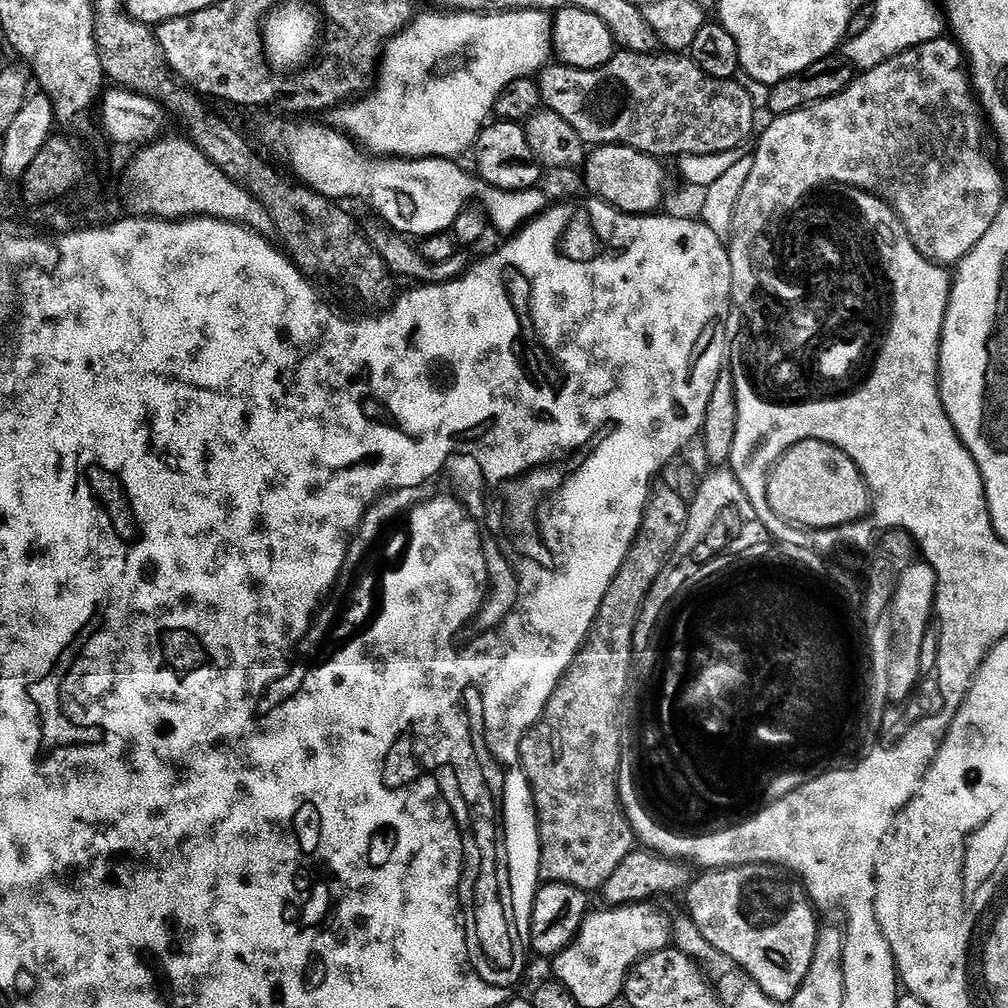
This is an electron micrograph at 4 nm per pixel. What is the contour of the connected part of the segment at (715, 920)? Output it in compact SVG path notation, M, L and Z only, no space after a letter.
M736 864L733 868L701 871L686 889L687 915L695 922L698 930L702 930L702 938L706 938L710 946L722 950L722 954L734 958L736 965L770 998L783 1002L790 1002L795 997L818 945L817 909L803 887L795 883L792 885L791 882L779 867L770 864Z

